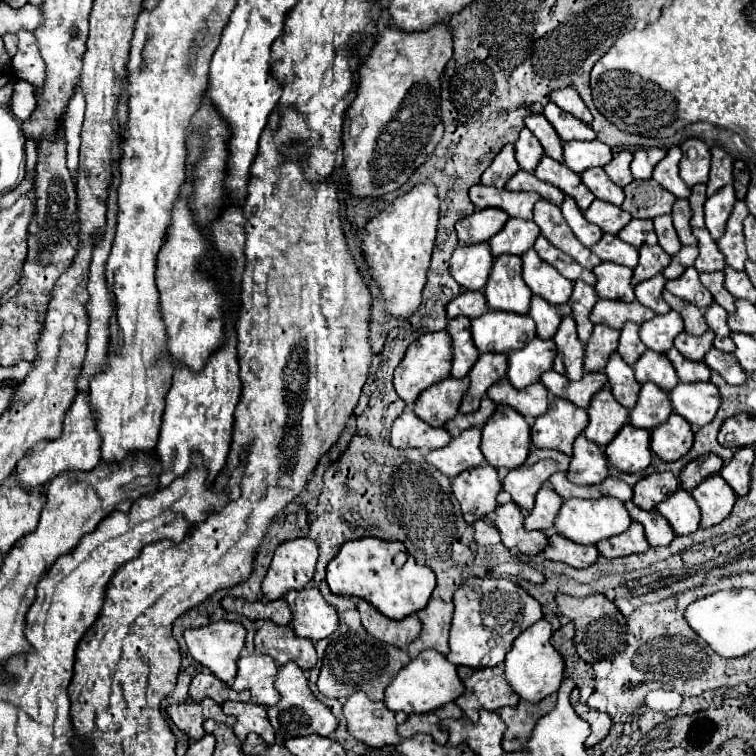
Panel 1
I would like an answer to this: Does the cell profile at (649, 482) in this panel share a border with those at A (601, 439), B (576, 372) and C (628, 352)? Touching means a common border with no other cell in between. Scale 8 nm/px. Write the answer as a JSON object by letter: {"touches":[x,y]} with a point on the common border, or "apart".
{"A":"apart","B":"apart","C":"apart"}

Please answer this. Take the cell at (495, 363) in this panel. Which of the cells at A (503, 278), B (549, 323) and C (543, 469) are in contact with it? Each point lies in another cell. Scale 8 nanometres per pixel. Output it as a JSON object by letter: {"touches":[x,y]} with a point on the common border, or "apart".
{"A":"apart","B":"apart","C":"apart"}

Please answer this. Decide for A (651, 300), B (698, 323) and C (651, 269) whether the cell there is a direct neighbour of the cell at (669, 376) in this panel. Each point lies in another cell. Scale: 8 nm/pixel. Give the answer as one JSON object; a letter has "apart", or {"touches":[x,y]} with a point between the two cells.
{"A":"apart","B":"apart","C":"apart"}

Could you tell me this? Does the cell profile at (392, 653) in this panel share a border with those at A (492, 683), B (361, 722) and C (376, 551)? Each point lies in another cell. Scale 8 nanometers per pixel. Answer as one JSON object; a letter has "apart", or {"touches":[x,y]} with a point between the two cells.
{"A":"apart","B":{"touches":[365,694]},"C":"apart"}

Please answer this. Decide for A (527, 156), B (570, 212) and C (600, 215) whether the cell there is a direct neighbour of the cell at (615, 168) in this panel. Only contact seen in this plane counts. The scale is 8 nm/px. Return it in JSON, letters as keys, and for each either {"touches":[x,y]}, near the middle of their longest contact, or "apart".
{"A":"apart","B":"apart","C":"apart"}

